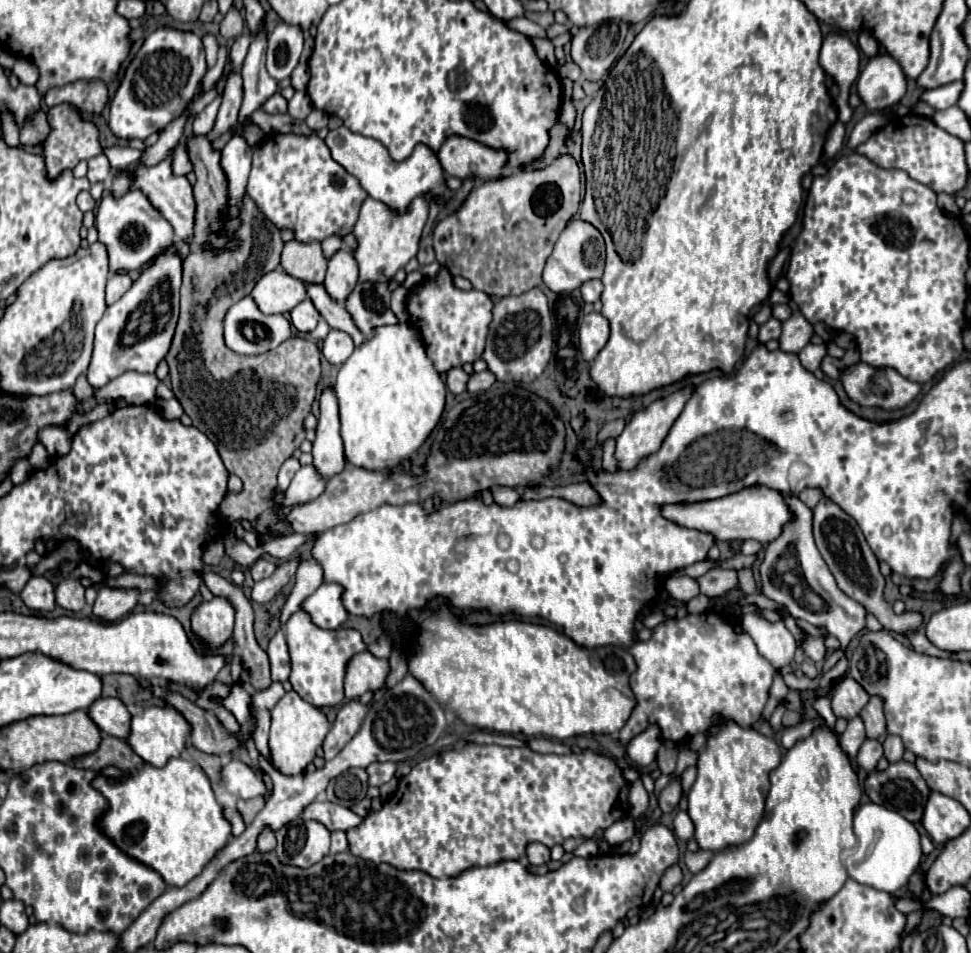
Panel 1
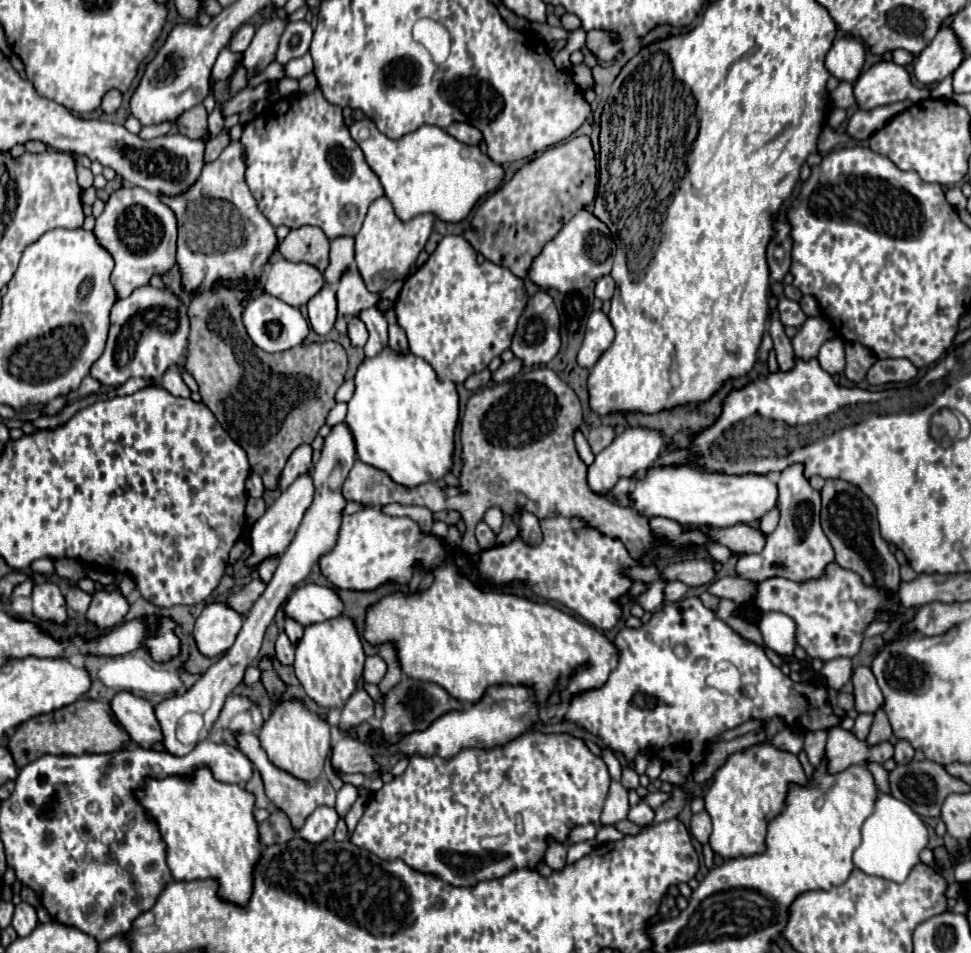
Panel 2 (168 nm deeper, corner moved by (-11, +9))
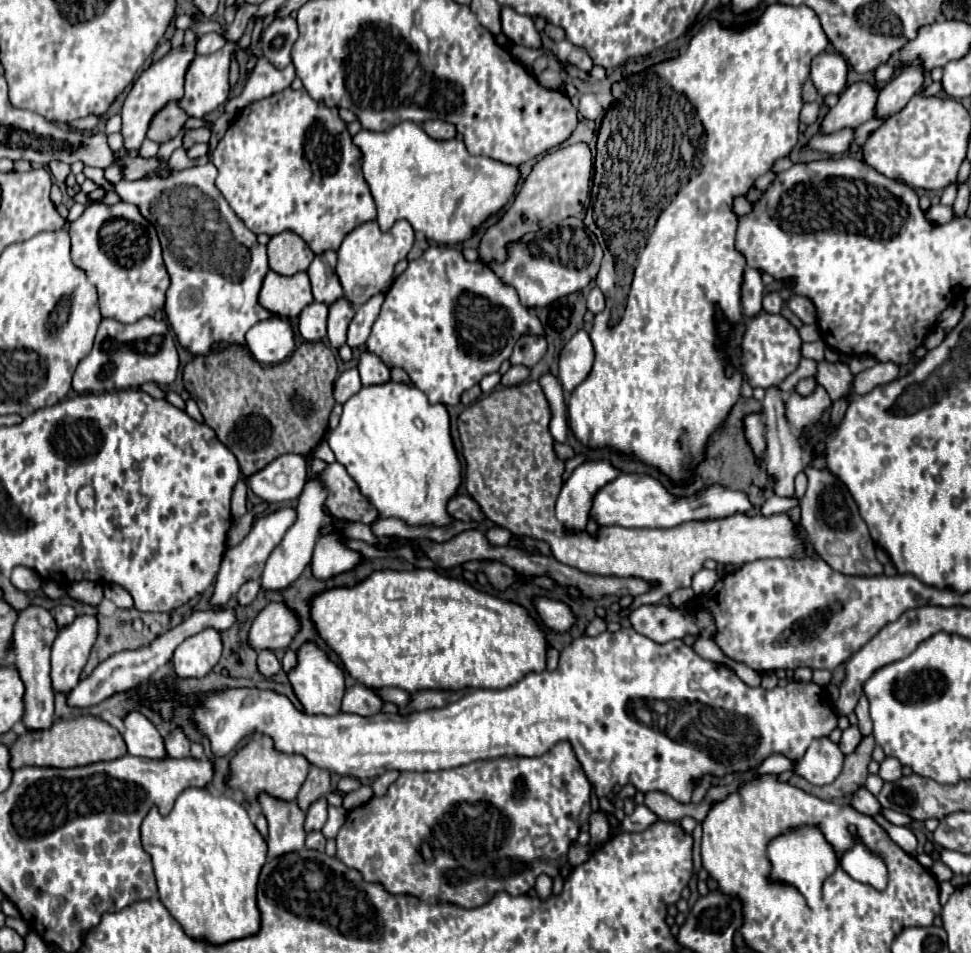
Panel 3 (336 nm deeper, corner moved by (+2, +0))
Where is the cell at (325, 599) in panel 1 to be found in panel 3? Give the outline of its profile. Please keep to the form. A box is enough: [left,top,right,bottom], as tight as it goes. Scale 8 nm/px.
[249,603,301,649]

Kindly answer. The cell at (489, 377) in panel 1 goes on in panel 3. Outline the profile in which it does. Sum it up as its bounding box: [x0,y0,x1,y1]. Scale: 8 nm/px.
[501,365,529,387]

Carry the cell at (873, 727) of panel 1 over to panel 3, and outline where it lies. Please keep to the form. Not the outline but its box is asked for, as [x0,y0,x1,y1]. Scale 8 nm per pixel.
[819,735,875,801]

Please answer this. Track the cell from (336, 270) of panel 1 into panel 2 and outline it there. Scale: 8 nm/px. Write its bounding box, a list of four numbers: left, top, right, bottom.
[336,266,376,316]

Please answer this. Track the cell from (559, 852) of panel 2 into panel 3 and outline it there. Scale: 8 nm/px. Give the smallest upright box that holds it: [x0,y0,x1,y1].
[535,875,551,899]

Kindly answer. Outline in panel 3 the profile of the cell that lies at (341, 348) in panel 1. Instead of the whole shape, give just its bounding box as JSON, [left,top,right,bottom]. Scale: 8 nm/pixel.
[347,293,383,349]

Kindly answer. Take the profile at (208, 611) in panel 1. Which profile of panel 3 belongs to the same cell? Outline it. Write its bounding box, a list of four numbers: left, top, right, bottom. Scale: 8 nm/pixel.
[173,629,223,677]

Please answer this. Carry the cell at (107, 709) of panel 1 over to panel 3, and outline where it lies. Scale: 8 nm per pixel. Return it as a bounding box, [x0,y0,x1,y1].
[121,711,167,759]

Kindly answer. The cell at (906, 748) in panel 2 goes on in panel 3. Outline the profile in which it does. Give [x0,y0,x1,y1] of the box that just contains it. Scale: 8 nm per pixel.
[879,757,901,781]

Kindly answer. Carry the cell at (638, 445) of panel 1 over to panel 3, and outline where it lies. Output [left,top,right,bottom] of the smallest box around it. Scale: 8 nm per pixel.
[557,459,621,531]

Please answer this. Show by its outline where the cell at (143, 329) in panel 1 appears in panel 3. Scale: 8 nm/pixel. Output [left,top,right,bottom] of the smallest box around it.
[73,317,179,393]

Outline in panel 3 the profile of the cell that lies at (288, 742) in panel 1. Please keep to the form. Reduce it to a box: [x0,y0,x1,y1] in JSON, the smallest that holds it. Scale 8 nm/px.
[229,735,311,801]

